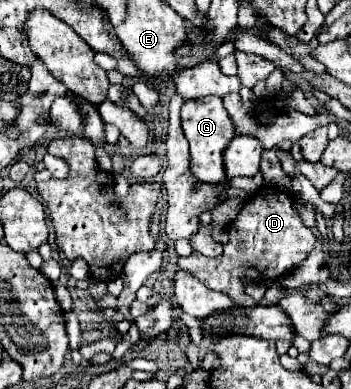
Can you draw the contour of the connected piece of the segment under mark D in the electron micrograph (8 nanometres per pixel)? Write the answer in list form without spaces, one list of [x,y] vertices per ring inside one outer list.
[[[261,192],[251,196],[237,218],[227,226],[229,240],[223,244],[223,254],[207,258],[199,252],[179,258],[179,268],[189,270],[207,288],[227,294],[237,306],[255,306],[255,300],[245,292],[247,284],[269,284],[287,272],[293,272],[315,248],[315,234],[303,224],[297,210],[295,196],[291,192],[279,192],[279,200],[263,196]]]

